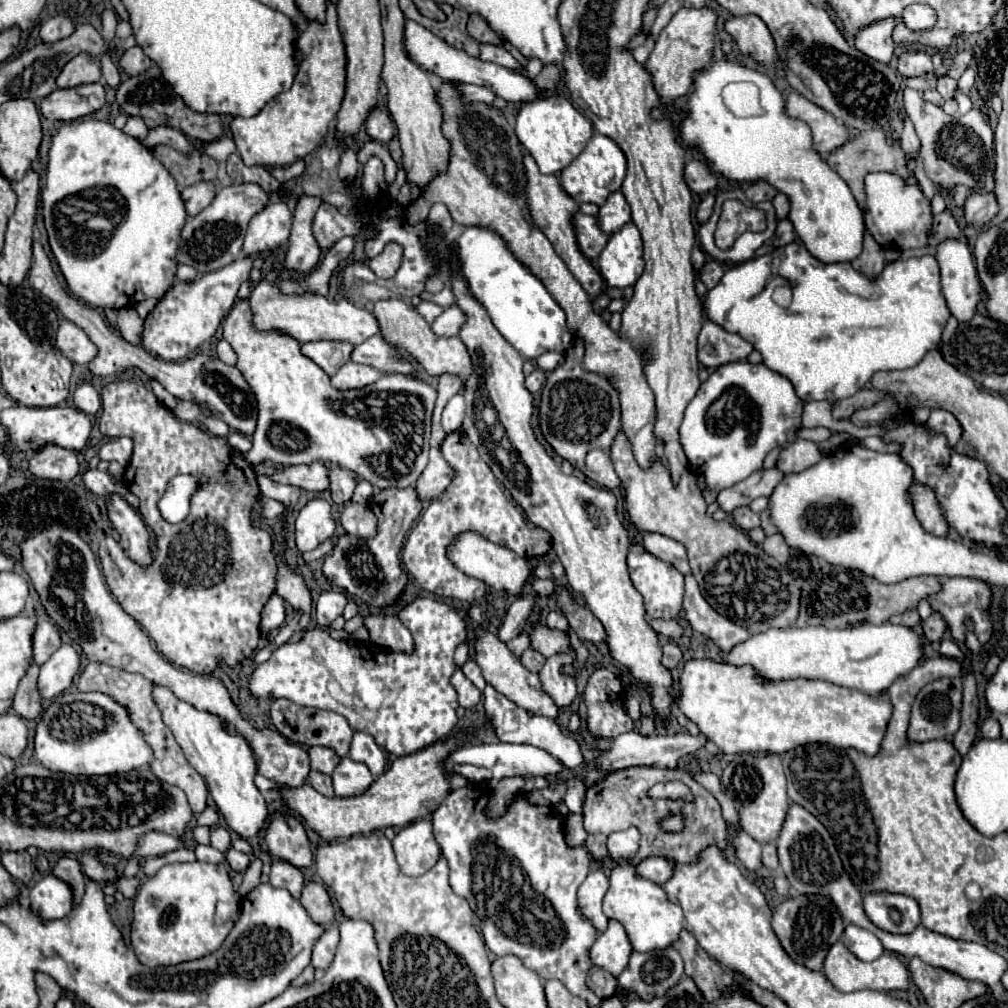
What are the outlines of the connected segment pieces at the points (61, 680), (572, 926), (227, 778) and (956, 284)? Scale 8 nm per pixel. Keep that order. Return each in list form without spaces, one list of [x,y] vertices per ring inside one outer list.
[[[73,643],[61,645],[51,659],[41,667],[39,691],[43,699],[53,699],[71,687],[73,677],[79,673],[81,659]]]
[[[459,787],[441,803],[433,813],[435,839],[449,861],[449,883],[453,891],[467,899],[469,907],[479,917],[485,945],[499,957],[513,953],[523,959],[525,967],[537,971],[541,979],[559,979],[565,987],[591,1003],[599,999],[587,987],[587,973],[593,967],[589,959],[589,947],[597,939],[597,929],[589,919],[579,913],[577,887],[589,873],[591,857],[585,847],[569,847],[563,833],[563,817],[549,805],[533,805],[527,797],[517,797],[503,817],[487,815],[489,795],[477,787]]]
[[[153,685],[153,699],[161,709],[165,725],[173,731],[177,743],[181,745],[187,761],[205,777],[211,797],[223,813],[227,825],[245,839],[257,835],[267,819],[267,803],[253,781],[257,765],[249,743],[243,737],[227,731],[225,723],[221,723],[217,715],[209,711],[197,711],[197,707],[191,703],[177,699],[169,687]]]
[[[947,239],[945,243],[941,243],[937,247],[937,261],[941,267],[941,285],[943,285],[943,295],[947,299],[947,307],[951,311],[951,315],[959,321],[965,323],[965,319],[973,319],[977,305],[983,297],[983,287],[977,279],[977,269],[971,257],[971,251],[965,243],[955,241],[955,239]]]

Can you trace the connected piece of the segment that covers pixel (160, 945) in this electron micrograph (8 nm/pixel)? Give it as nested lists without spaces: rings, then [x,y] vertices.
[[[173,863],[165,865],[157,871],[155,877],[145,879],[145,883],[139,887],[139,893],[135,897],[133,905],[133,929],[131,929],[131,945],[141,963],[147,967],[159,967],[159,965],[177,965],[183,961],[195,961],[205,955],[211,955],[221,947],[229,931],[233,929],[233,923],[239,919],[239,907],[241,907],[241,895],[233,889],[229,869],[225,863]]]

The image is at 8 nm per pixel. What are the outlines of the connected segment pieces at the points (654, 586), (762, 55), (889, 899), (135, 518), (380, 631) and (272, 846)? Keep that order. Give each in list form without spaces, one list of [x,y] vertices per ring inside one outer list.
[[[631,543],[627,565],[629,565],[629,573],[635,589],[643,595],[645,613],[651,619],[675,619],[683,607],[683,593],[685,593],[683,575],[671,563],[665,563],[655,555],[649,555],[649,551],[641,547],[641,543]]]
[[[733,17],[725,23],[725,31],[735,39],[739,51],[765,67],[777,67],[777,47],[767,25],[755,17]]]
[[[879,891],[863,897],[867,917],[889,933],[911,933],[919,925],[919,903],[913,897]]]
[[[117,493],[107,497],[107,513],[109,521],[113,523],[121,539],[129,545],[131,559],[135,559],[139,565],[149,565],[151,563],[149,533],[141,515]]]
[[[371,613],[371,615],[365,615],[363,621],[365,621],[365,627],[369,629],[373,645],[391,649],[391,651],[405,651],[405,653],[413,651],[413,637],[409,629],[399,621],[397,615]]]
[[[289,811],[273,813],[267,833],[265,833],[267,847],[271,855],[281,857],[283,861],[303,869],[311,865],[311,847],[305,835],[305,827],[301,819]]]

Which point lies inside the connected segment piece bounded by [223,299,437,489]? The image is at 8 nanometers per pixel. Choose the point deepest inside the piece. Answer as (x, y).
(381, 431)

